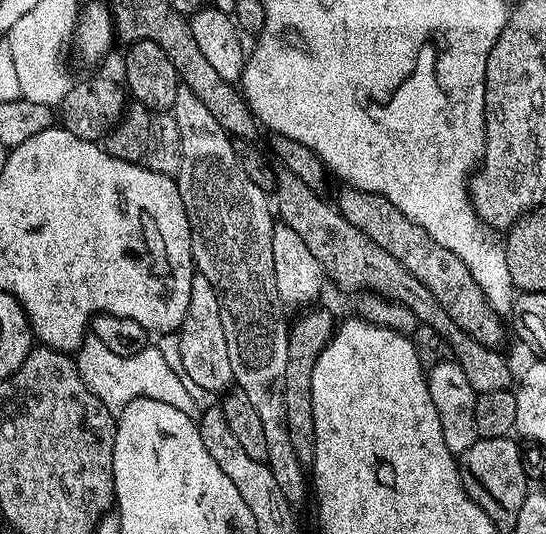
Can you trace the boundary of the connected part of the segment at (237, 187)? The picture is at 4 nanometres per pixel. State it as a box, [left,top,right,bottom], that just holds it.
[170,86,309,505]

